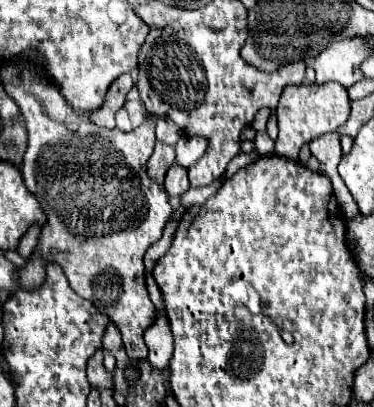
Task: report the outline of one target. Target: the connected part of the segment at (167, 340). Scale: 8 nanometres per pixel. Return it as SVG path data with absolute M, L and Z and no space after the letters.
M159 315L157 321L145 331L145 343L149 347L149 363L155 369L167 369L173 355L173 335L165 315Z

